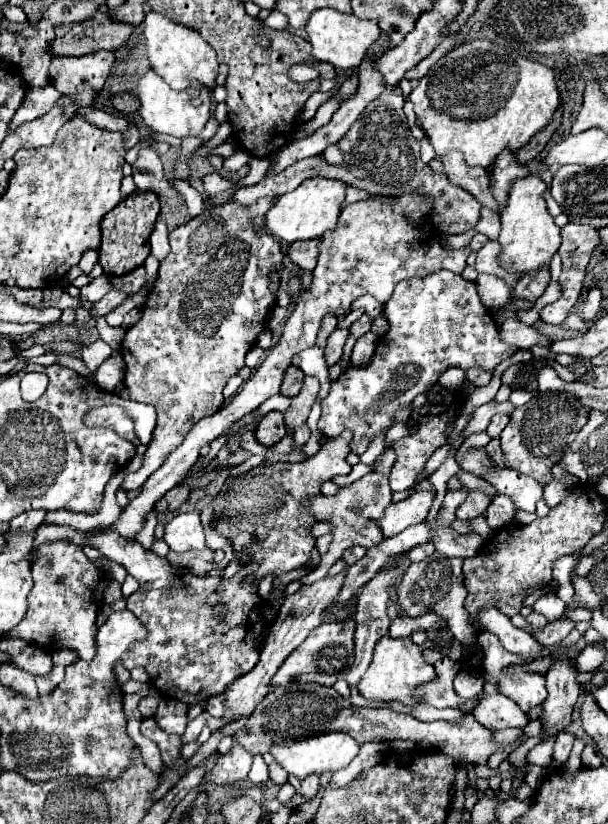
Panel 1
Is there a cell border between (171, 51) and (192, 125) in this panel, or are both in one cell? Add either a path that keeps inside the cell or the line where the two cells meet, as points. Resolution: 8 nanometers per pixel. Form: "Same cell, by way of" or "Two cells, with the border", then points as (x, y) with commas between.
Two cells, with the border (152, 70), (161, 76), (173, 90), (183, 91), (193, 86), (197, 87)

